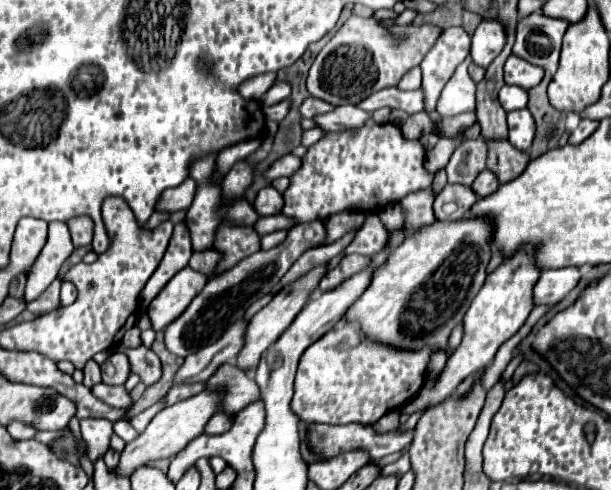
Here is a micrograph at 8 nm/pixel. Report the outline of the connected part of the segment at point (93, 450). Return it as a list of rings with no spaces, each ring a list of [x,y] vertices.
[[[83,418],[79,422],[81,436],[87,442],[87,456],[93,462],[109,450],[109,438],[113,432],[113,422],[103,418]]]

